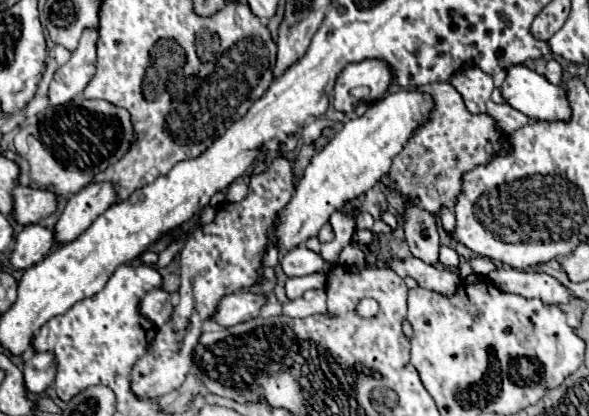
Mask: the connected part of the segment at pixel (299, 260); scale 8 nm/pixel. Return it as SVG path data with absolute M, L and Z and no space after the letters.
M296 246L294 250L290 250L284 258L282 258L282 270L286 272L286 276L306 276L306 274L314 274L314 272L328 272L332 268L330 262L326 262L320 254L304 248L304 246Z

